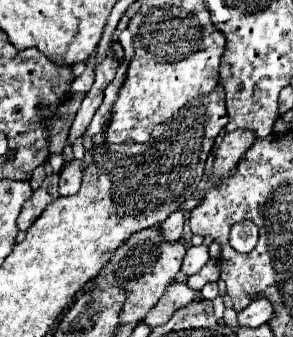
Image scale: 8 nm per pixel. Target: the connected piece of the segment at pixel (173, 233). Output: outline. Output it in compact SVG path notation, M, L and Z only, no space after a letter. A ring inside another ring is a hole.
M178 208L174 214L170 214L170 216L160 224L166 240L178 240L178 238L182 236L182 224L184 224L184 212L182 212L182 208Z

